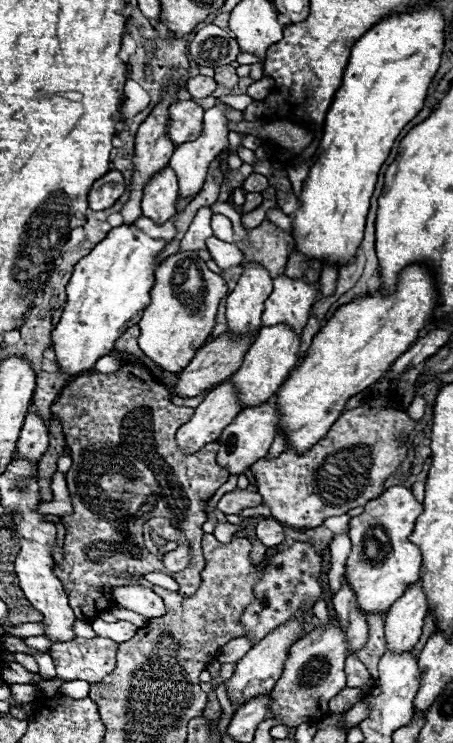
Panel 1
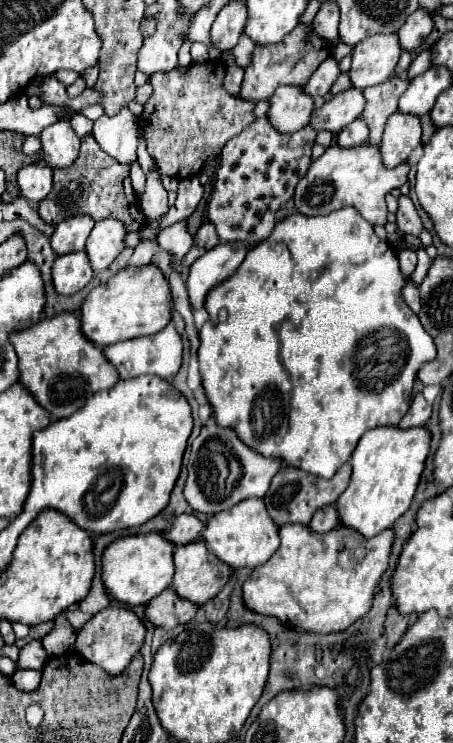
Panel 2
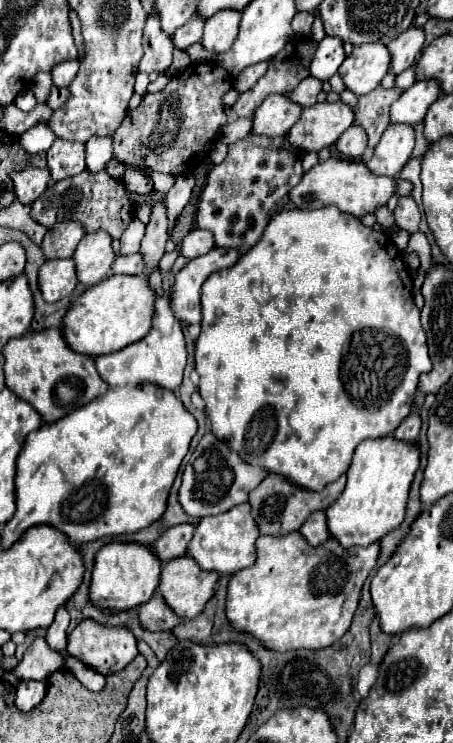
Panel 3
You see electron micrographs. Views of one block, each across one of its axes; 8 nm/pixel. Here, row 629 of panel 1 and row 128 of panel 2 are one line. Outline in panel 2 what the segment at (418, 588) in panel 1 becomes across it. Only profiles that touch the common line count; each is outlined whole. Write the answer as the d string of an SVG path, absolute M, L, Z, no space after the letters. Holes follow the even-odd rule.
M394 112L386 122L386 130L380 142L384 164L388 168L394 168L400 162L404 162L410 156L410 152L416 146L420 146L422 142L420 138L422 138L420 118L416 114Z

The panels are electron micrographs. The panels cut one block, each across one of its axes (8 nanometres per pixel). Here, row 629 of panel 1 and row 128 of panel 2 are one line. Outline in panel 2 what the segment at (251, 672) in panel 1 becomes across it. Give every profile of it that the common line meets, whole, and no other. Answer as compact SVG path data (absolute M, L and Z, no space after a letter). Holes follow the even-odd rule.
M280 86L270 96L268 118L272 126L282 132L296 132L310 124L314 112L314 98L306 94L302 88Z

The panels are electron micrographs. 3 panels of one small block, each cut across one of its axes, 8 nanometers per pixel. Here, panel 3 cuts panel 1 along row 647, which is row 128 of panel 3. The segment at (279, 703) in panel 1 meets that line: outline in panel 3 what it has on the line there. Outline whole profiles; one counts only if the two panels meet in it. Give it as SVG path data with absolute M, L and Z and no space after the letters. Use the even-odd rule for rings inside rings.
M318 102L316 106L304 108L300 122L288 132L288 140L306 150L318 152L324 146L332 146L344 130L354 124L354 112L344 102Z

